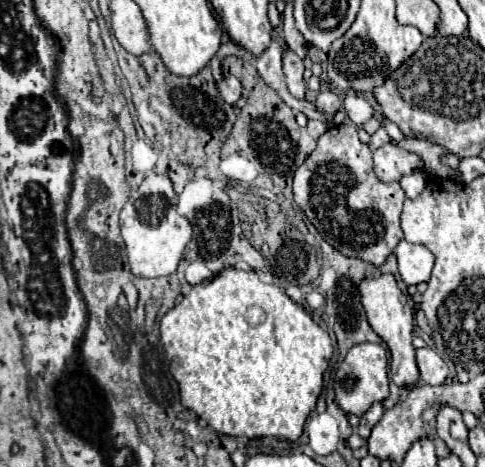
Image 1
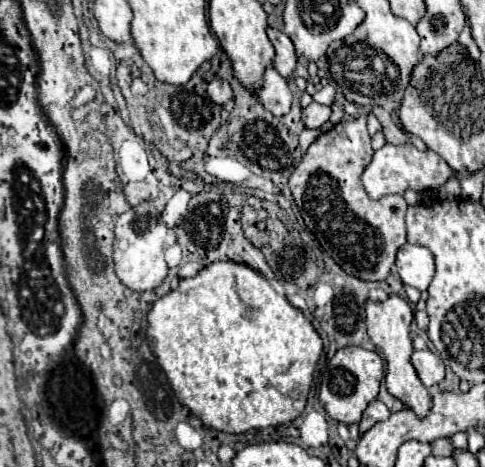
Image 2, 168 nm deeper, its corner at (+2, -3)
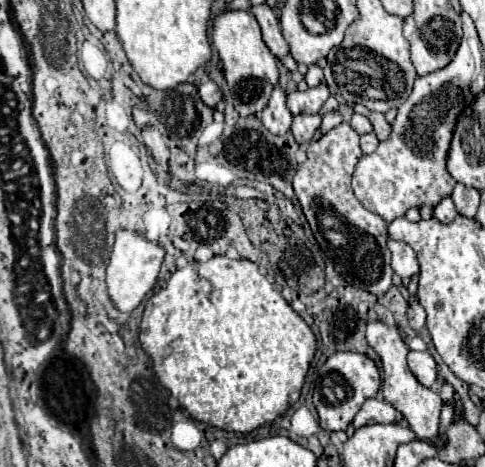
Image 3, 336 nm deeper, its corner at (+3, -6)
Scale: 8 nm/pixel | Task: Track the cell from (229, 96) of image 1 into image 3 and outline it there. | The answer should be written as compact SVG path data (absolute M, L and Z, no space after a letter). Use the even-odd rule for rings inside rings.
M204 80L200 86L198 86L198 94L202 98L202 102L210 108L214 108L220 100L222 100L222 92L220 88L212 82L212 80Z

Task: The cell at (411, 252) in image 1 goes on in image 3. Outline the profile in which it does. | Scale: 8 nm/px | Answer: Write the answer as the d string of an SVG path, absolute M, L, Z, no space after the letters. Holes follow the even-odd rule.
M388 240L388 250L392 252L392 268L400 278L412 278L418 274L420 266L416 254L406 242Z

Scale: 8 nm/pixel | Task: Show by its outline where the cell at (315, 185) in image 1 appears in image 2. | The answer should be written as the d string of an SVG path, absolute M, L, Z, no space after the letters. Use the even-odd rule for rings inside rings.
M367 117L345 119L319 135L307 149L299 167L289 177L289 189L305 225L333 261L359 279L381 281L389 275L395 253L405 243L407 203L401 195L387 195L379 201L369 199L361 183L361 173L371 163L371 157Z

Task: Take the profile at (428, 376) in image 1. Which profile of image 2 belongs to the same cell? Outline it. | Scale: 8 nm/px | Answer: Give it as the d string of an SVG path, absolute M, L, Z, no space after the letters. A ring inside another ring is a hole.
M431 349L413 351L411 363L413 363L413 367L415 367L415 371L425 387L439 385L445 379L445 365L439 359L439 355L433 353Z

